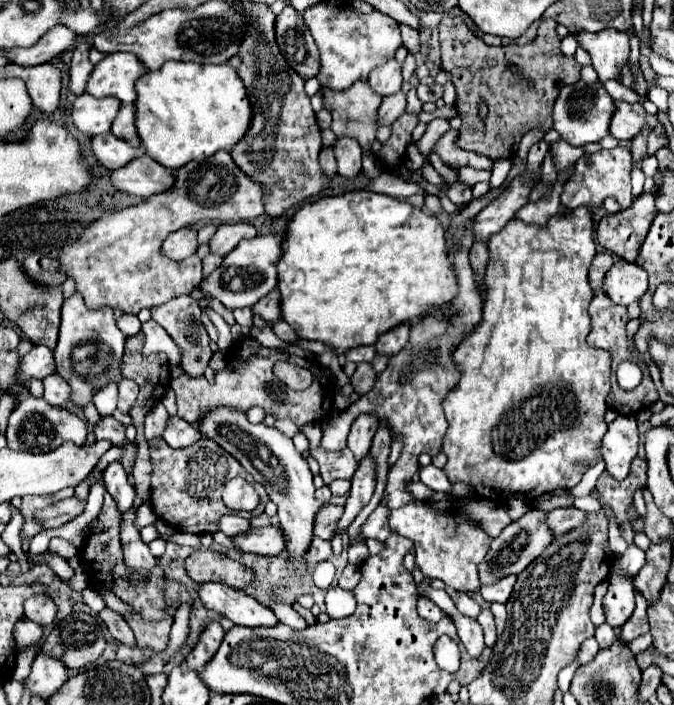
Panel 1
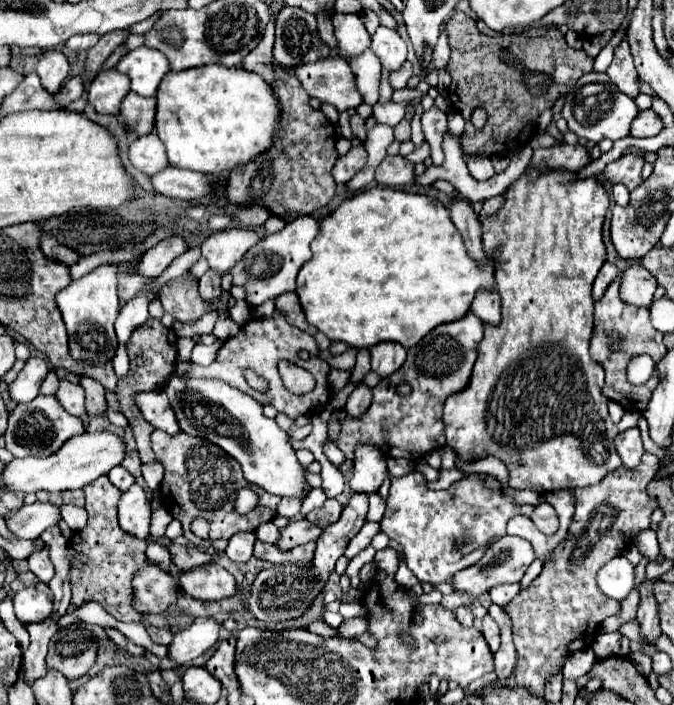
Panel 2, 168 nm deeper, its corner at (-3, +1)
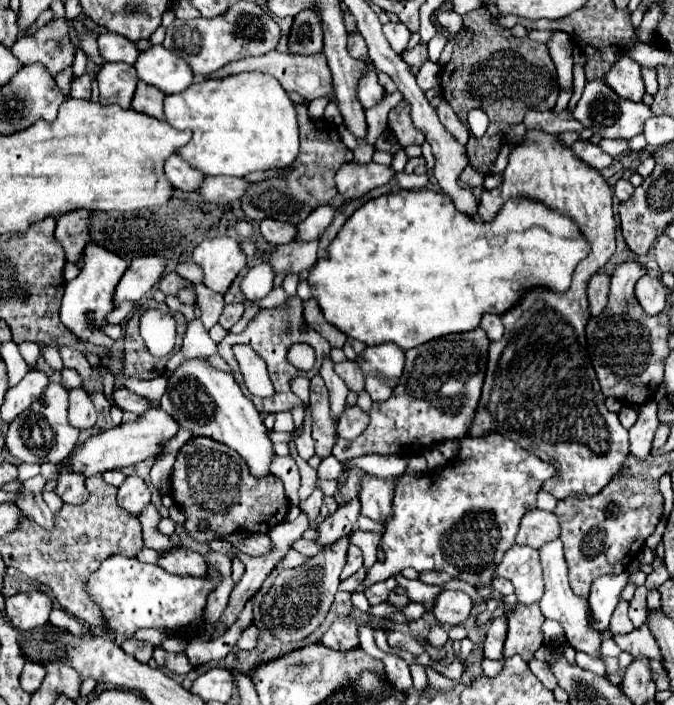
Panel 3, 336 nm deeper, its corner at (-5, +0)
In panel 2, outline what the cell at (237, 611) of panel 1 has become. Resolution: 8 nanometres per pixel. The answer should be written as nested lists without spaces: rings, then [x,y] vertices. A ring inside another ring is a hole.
[[[218,564],[202,566],[202,570],[182,572],[180,588],[202,602],[220,602],[232,596],[240,596],[240,588],[234,576]]]

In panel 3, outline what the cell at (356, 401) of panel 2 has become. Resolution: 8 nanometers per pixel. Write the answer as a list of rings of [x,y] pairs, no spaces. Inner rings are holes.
[[[356,405],[356,407],[350,407],[346,409],[342,415],[340,415],[340,421],[338,421],[338,437],[342,439],[356,439],[364,429],[368,427],[368,415]]]

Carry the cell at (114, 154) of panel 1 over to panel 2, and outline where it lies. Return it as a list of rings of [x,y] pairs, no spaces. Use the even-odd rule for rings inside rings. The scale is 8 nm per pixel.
[[[148,134],[146,138],[136,138],[128,146],[128,158],[134,168],[144,174],[156,174],[168,166],[166,150],[156,134]]]

